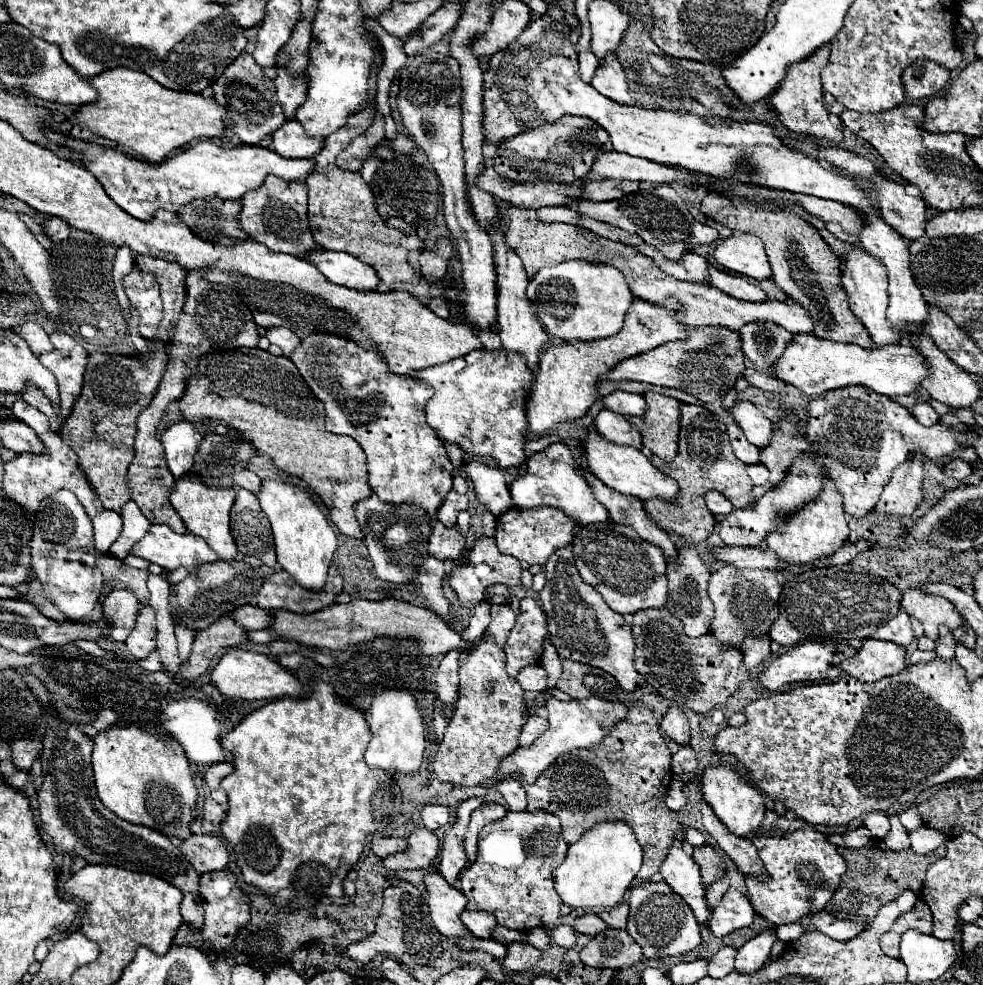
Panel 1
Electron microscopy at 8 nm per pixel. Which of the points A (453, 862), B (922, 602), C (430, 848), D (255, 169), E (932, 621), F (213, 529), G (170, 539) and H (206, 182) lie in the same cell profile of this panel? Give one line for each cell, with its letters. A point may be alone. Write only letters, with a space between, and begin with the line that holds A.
A
B E
C
D H
F
G

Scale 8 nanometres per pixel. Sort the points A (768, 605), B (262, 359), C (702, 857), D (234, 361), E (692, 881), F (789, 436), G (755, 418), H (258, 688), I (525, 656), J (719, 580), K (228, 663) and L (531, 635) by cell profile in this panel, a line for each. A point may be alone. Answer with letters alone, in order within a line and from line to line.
A J
B D
C
E
F
G
H K
I L

